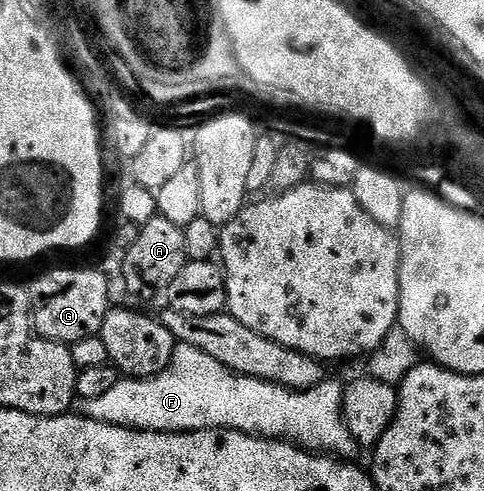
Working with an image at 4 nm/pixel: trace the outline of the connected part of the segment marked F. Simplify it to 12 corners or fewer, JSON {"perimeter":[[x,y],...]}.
{"perimeter":[[175,344],[155,377],[73,412],[125,429],[235,429],[354,459],[343,382],[289,389]]}

